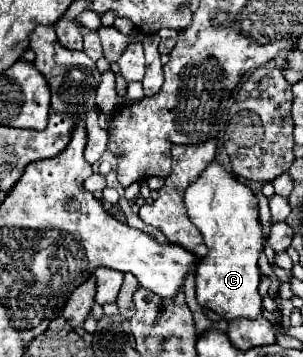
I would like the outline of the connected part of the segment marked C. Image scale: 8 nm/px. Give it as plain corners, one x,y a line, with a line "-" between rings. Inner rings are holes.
212,161
198,179
186,189
184,203
190,221
198,227
208,245
208,255
196,269
196,299
202,307
216,311
232,321
238,317
256,319
262,315
262,297
258,293
260,269
258,257
264,251
264,231
258,215
258,199
250,187
240,183
222,163

